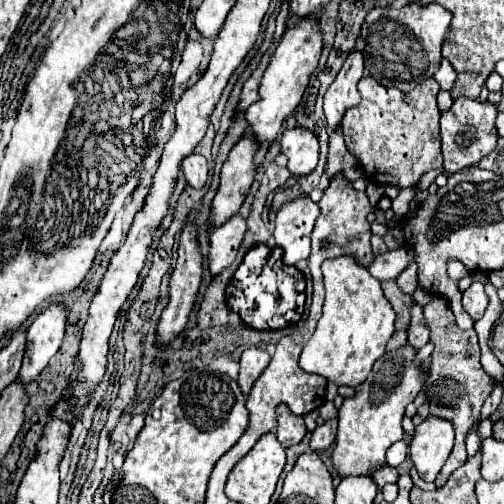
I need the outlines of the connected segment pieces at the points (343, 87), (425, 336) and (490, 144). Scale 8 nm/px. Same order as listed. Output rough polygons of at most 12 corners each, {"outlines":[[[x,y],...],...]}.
{"outlines":[[[353,50],[323,98],[329,128],[359,102],[363,56]],[[411,308],[409,344],[423,348],[429,330],[423,322],[423,308]],[[457,98],[441,114],[445,172],[497,146],[499,104]]]}

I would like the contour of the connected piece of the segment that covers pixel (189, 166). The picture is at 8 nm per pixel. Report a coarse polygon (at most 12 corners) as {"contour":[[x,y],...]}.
{"contour":[[191,154],[181,170],[193,188],[207,182],[207,160]]}

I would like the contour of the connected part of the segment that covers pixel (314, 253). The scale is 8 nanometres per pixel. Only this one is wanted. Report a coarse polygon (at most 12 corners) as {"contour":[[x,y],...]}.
{"contour":[[339,172],[321,200],[309,268],[353,254],[369,266],[373,210]]}

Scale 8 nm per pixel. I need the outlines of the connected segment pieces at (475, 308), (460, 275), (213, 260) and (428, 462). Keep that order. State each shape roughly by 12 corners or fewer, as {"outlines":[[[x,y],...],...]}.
{"outlines":[[[481,282],[467,288],[463,306],[473,320],[483,318],[489,296]],[[449,260],[449,278],[463,280],[471,272],[459,260]],[[231,216],[211,232],[209,270],[217,276],[235,260],[247,218]],[[429,416],[409,442],[409,458],[425,482],[445,464],[455,432]]]}

